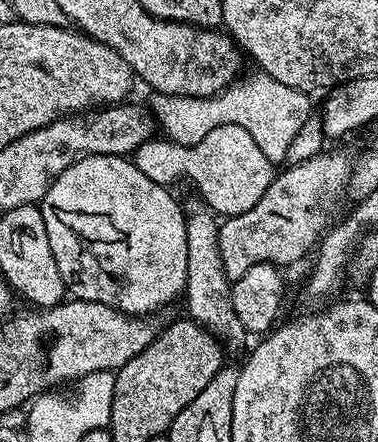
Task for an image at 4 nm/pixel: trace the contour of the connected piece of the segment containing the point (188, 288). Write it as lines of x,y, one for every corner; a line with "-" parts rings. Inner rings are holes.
197,198
186,203
186,281
183,298
188,298
187,318
205,327
211,335
215,335
229,352
245,350
246,332
242,321
238,321
238,313
234,313
232,300
232,283
226,277
226,269
222,265
222,253
218,249
218,219

